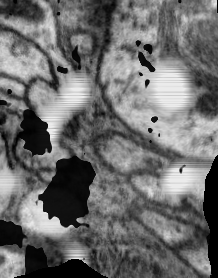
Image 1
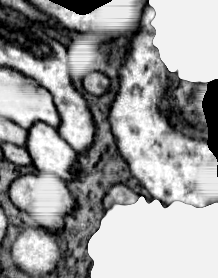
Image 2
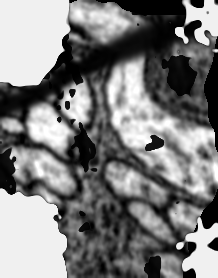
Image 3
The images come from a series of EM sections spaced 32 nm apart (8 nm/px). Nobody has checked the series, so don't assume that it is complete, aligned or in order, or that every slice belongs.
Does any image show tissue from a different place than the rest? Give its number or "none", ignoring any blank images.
none

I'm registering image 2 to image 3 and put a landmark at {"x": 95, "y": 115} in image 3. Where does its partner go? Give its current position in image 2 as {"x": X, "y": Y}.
{"x": 103, "y": 140}

